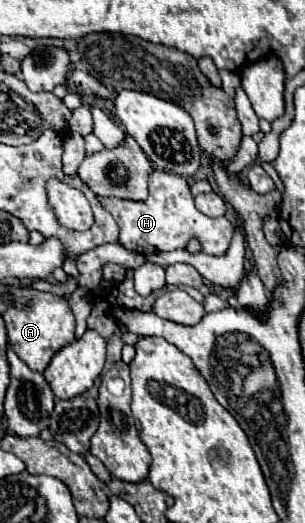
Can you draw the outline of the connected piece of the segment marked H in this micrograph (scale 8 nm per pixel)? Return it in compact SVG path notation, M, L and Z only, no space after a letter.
M153 169L149 175L149 197L147 201L127 201L119 197L97 197L101 207L109 211L117 225L119 225L119 245L125 249L131 249L135 253L147 255L147 253L159 253L159 251L175 251L186 249L191 239L197 239L201 243L201 253L221 257L225 255L233 225L225 217L211 219L195 209L194 199L187 179L181 175L165 173L159 169Z

